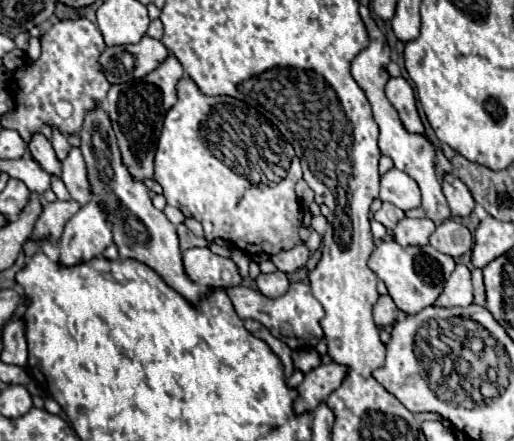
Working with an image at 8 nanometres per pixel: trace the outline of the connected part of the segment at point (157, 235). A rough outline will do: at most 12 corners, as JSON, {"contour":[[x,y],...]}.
{"contour":[[86,111],[80,151],[120,259],[190,303],[176,227],[124,165],[108,111]]}

